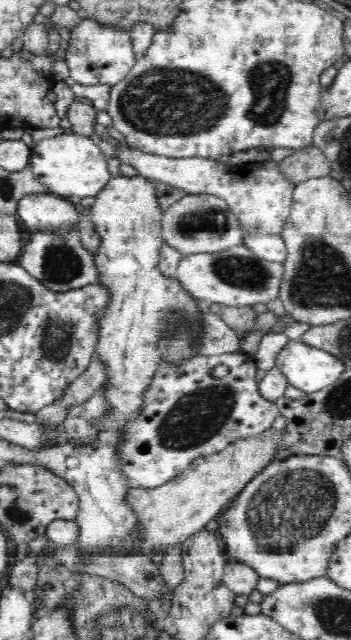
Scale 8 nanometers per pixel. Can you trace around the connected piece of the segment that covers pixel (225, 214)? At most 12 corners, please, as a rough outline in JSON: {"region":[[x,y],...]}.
{"region":[[188,193],[162,216],[162,240],[183,255],[239,246],[226,201]]}

